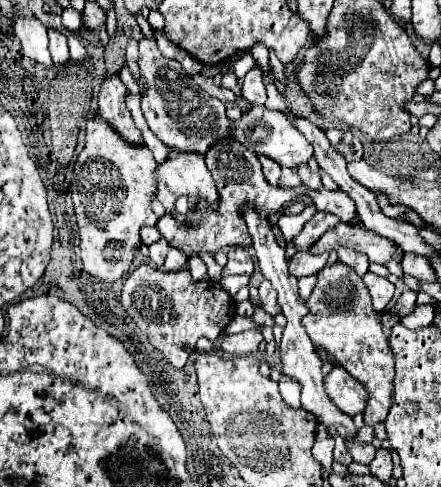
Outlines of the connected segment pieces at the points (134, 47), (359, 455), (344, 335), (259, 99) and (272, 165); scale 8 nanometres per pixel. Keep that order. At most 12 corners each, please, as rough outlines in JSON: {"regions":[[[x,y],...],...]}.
{"regions":[[[128,40],[126,64],[136,76],[138,74],[138,42]],[[356,444],[348,448],[356,462],[370,466],[376,448],[372,444]],[[318,274],[304,328],[362,382],[364,422],[392,406],[394,356],[362,278]],[[258,66],[244,76],[242,98],[266,102],[266,88]],[[258,156],[264,178],[278,186],[280,166],[270,158]]]}

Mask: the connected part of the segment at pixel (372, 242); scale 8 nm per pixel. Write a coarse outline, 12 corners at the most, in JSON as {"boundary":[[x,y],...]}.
{"boundary":[[344,226],[322,234],[308,248],[324,254],[352,248],[370,262],[392,260],[392,240],[364,226]]}

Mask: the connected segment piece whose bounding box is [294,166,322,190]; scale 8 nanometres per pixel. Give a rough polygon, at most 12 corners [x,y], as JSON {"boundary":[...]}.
{"boundary":[[298,166],[294,172],[308,188],[322,188],[320,176],[308,166]]}

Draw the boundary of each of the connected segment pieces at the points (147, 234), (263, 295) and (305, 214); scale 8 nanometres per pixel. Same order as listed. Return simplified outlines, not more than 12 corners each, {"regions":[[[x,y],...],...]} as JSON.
{"regions":[[[156,226],[140,230],[140,240],[144,246],[154,244],[162,238]],[[268,280],[260,284],[264,312],[280,314],[276,290]],[[314,204],[299,215],[282,215],[278,226],[286,240],[285,258],[296,250],[292,240],[314,216]]]}

